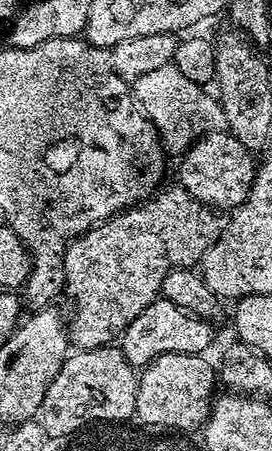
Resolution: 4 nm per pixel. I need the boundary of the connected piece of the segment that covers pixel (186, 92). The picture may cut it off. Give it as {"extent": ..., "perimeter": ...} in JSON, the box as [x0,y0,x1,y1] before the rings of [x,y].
{"extent":[132,64,226,156],"perimeter":[[[172,64],[140,76],[132,82],[132,89],[134,99],[157,128],[163,147],[171,155],[181,156],[197,138],[226,129],[221,101],[207,87],[188,80],[188,76],[184,76],[184,72]]]}

